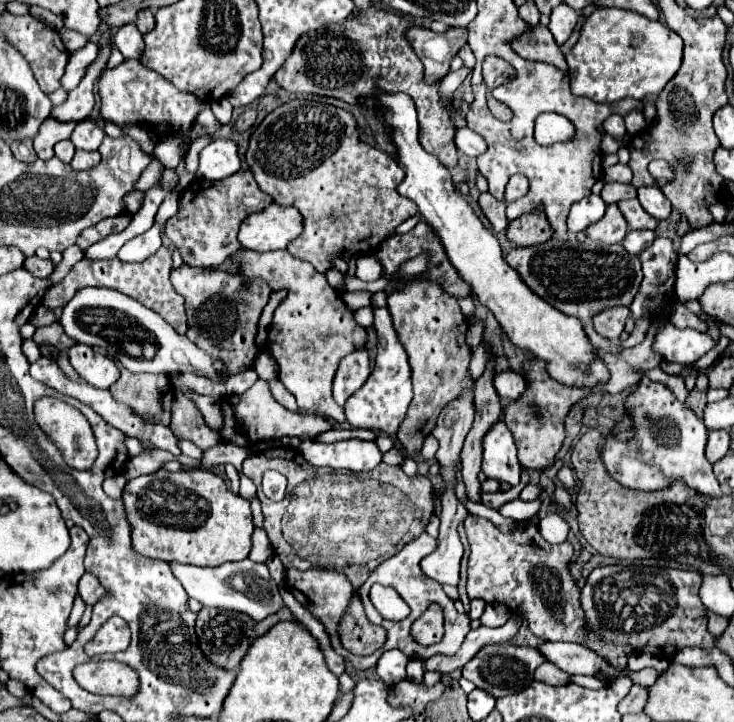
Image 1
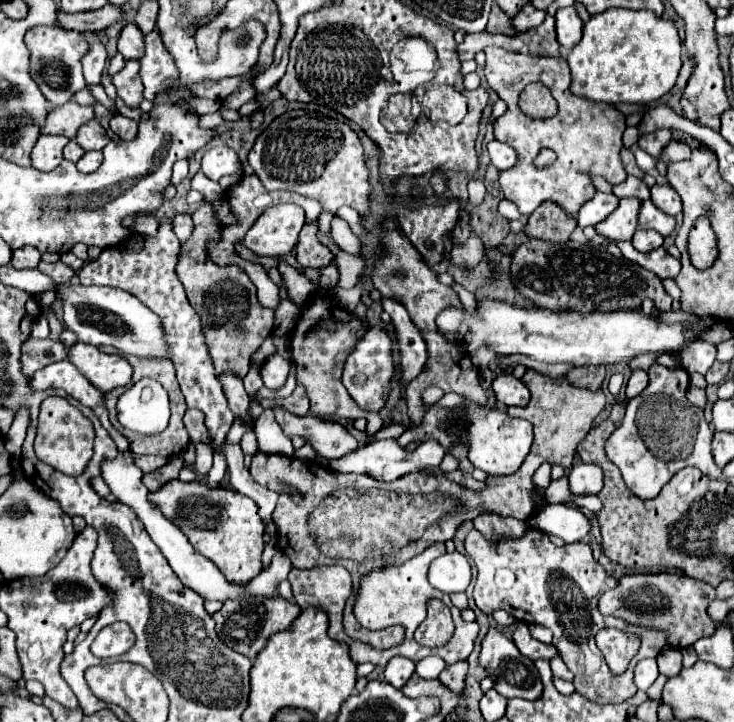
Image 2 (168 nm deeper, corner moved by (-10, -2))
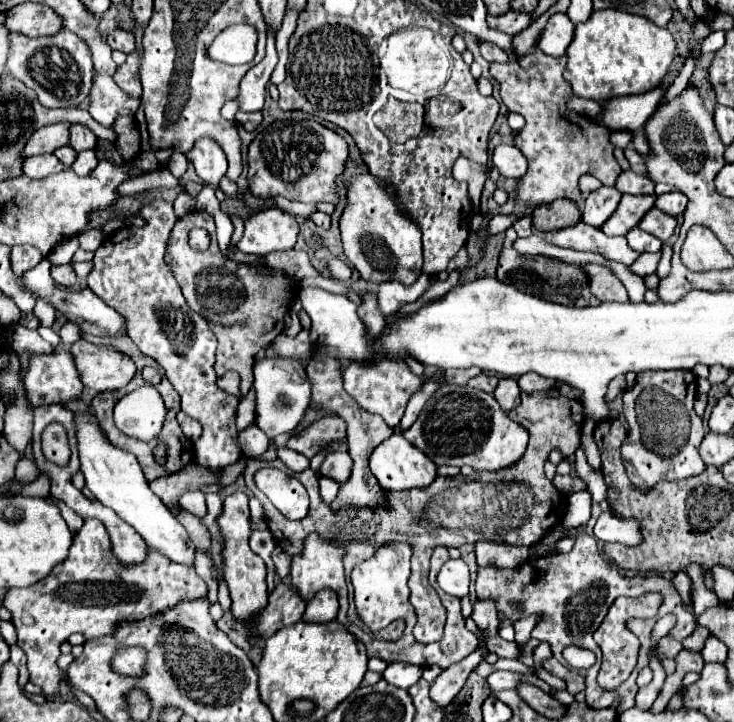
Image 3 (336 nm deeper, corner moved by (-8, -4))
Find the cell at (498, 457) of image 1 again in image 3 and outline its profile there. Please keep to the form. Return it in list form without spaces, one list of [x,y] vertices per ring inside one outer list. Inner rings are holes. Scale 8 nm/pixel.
[[[444,385],[438,391],[434,391],[434,395],[426,401],[426,405],[422,407],[416,423],[402,433],[414,447],[418,447],[420,451],[424,451],[436,465],[470,465],[476,471],[498,471],[504,467],[514,465],[516,461],[520,461],[520,457],[526,453],[528,447],[528,431],[514,423],[502,409],[500,405],[494,401],[494,395],[472,389],[470,385]]]

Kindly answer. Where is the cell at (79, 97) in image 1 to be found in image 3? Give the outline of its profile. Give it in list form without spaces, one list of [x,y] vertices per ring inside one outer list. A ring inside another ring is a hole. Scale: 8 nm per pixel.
[[[62,121],[62,123],[54,123],[54,125],[46,125],[42,129],[38,129],[26,143],[22,155],[40,155],[40,153],[52,153],[64,145],[68,145],[68,127],[72,123]]]

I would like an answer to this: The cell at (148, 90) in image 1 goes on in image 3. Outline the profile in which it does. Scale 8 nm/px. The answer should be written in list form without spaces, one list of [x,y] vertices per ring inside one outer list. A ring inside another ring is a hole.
[[[130,53],[126,63],[120,65],[116,69],[116,73],[112,75],[114,83],[130,97],[140,97],[142,93],[142,85],[140,85],[140,77],[138,77],[138,67],[140,67],[140,59],[138,59],[138,53]]]

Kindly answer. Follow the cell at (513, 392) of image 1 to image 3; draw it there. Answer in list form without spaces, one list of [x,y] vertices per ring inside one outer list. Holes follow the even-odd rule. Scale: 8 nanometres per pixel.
[[[502,377],[494,389],[494,397],[504,411],[510,411],[520,403],[520,387],[516,385],[514,379]]]

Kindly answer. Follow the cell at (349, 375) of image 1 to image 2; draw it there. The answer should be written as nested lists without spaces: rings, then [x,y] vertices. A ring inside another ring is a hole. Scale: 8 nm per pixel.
[[[370,327],[358,345],[354,347],[352,355],[344,363],[342,383],[348,389],[350,397],[364,409],[372,413],[380,413],[386,405],[386,397],[390,393],[390,381],[396,373],[394,361],[392,361],[392,339],[382,327]]]

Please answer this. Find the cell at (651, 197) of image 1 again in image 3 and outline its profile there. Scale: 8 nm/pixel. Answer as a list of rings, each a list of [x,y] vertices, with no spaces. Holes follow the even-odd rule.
[[[672,191],[672,193],[664,193],[664,195],[658,195],[656,197],[656,203],[654,203],[660,211],[668,213],[668,215],[680,215],[686,207],[686,197],[678,191]]]

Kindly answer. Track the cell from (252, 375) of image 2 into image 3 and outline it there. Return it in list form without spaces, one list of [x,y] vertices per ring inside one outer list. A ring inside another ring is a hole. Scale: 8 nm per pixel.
[[[254,387],[248,391],[248,395],[240,401],[240,405],[238,405],[238,421],[236,421],[236,425],[238,425],[238,429],[240,427],[244,427],[246,423],[250,423],[250,419],[254,417],[254,409],[256,409],[256,397],[254,397],[256,393],[254,393]]]

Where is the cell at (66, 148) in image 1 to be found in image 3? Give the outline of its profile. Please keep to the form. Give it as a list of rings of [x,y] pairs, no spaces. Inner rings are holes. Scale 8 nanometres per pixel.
[[[66,145],[66,147],[56,149],[56,151],[54,151],[54,155],[56,155],[56,157],[58,157],[58,159],[60,159],[66,167],[70,167],[70,165],[72,165],[72,161],[76,159],[76,155],[78,155],[78,153],[76,153],[70,145]]]

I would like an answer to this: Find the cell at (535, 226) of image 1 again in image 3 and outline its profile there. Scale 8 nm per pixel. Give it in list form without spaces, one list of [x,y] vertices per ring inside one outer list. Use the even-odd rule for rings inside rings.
[[[556,199],[548,205],[536,207],[532,213],[532,227],[542,233],[552,233],[568,225],[576,225],[578,221],[580,221],[578,207],[570,199]]]

